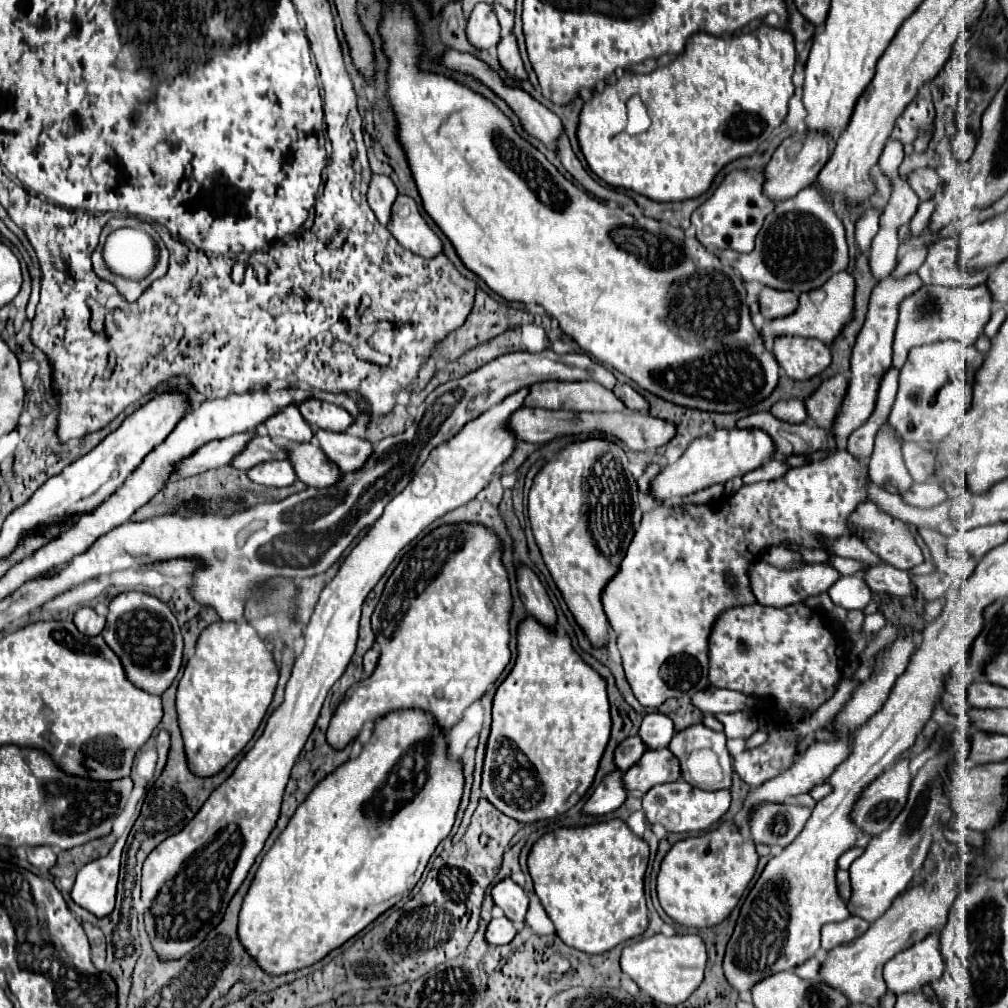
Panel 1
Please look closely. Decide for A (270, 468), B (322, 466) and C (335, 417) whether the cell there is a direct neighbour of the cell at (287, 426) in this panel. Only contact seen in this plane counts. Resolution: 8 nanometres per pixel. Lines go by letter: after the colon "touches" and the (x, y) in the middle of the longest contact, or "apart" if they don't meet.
A: apart
B: touches (302, 443)
C: touches (305, 419)

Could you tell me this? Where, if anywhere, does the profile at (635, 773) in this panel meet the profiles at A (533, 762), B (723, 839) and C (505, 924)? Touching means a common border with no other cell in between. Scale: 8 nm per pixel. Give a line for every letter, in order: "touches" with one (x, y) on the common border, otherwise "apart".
A: apart
B: apart
C: apart

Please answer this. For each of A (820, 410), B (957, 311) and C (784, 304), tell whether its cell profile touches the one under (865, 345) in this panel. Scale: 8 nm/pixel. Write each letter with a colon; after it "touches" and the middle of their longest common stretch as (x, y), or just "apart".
A: touches (841, 405)
B: touches (897, 321)
C: apart

